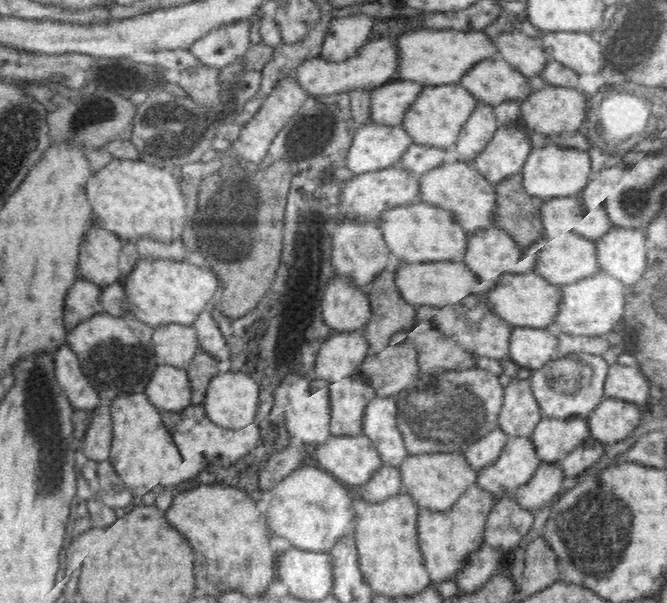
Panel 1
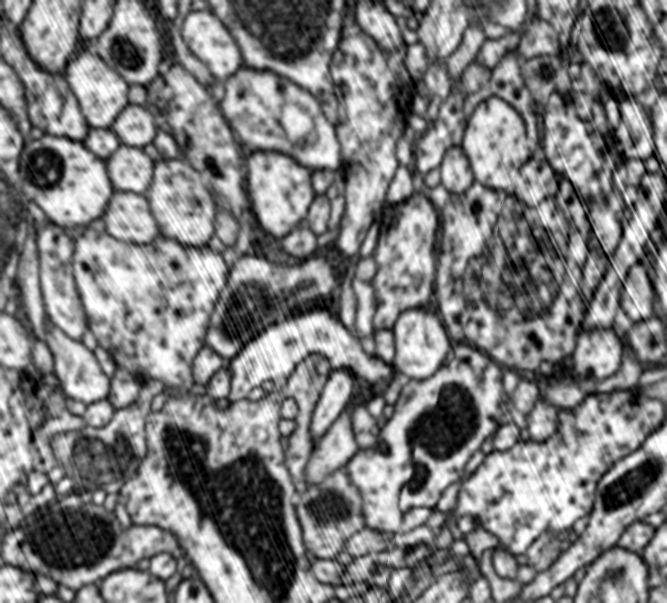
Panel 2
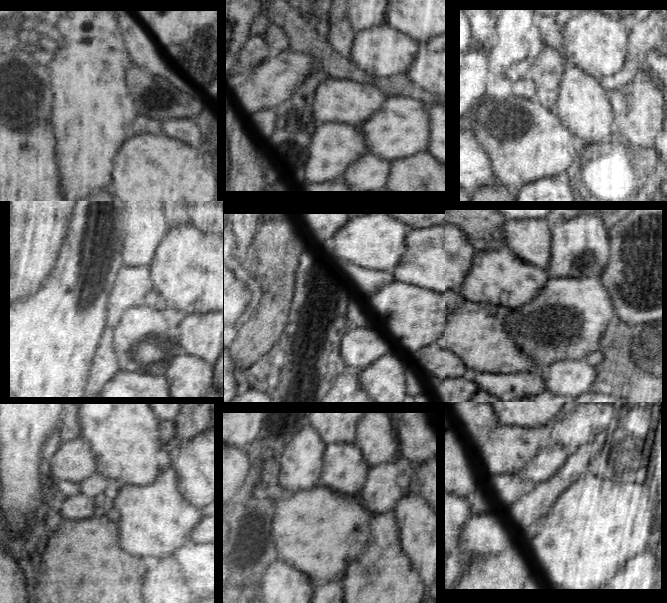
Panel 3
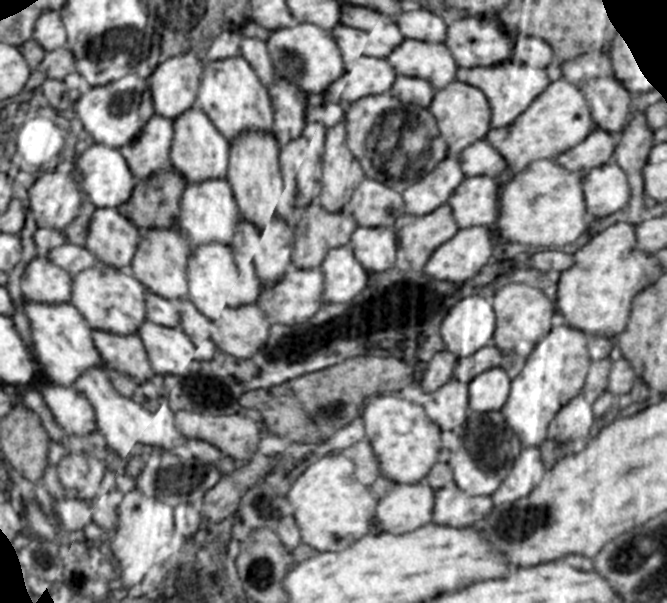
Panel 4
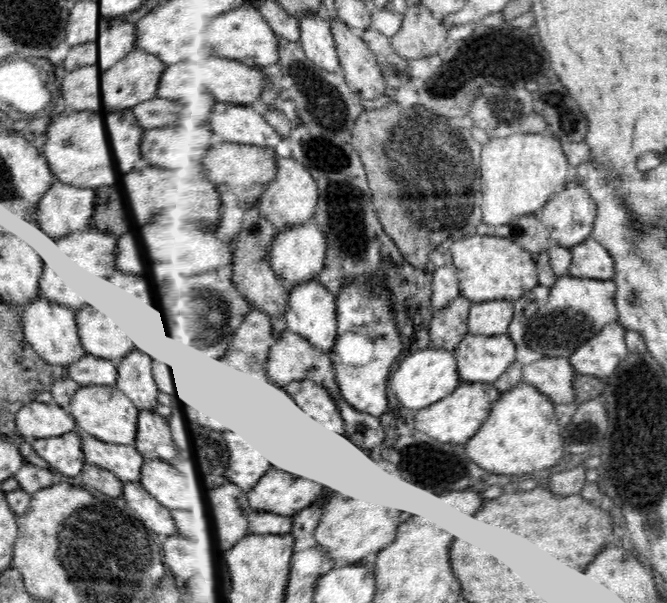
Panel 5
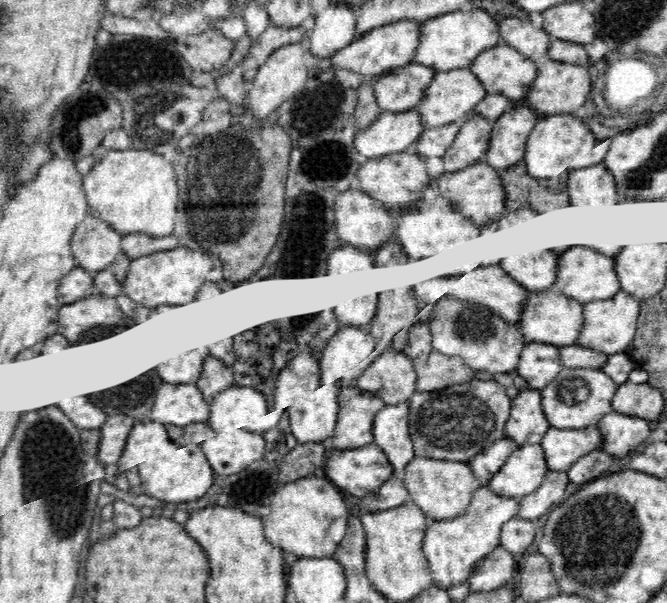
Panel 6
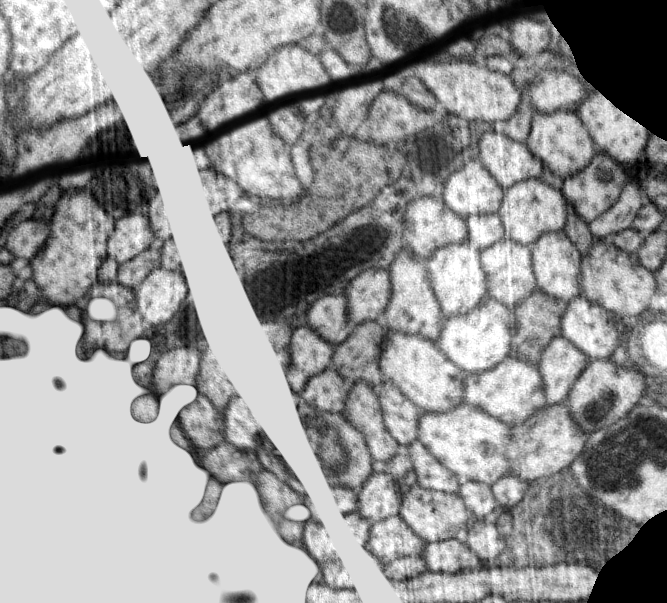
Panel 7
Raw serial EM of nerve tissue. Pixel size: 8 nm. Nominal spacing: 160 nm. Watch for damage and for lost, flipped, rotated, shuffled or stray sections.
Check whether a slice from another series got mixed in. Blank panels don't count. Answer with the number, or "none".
2

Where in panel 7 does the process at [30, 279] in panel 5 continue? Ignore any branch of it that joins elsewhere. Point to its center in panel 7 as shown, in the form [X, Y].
[546, 444]

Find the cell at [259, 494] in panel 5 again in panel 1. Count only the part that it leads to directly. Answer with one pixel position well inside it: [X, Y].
[351, 458]

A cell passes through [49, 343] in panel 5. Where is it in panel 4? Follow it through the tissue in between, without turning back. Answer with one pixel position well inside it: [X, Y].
[231, 93]

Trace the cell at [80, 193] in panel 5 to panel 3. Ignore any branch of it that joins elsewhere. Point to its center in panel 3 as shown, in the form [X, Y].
[529, 239]

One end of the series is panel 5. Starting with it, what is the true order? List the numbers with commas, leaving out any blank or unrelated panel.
5, 6, 1, 4, 7, 3

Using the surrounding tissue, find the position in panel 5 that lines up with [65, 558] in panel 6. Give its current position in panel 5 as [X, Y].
[639, 511]

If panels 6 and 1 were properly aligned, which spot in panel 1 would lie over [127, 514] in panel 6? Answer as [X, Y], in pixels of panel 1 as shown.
[107, 516]

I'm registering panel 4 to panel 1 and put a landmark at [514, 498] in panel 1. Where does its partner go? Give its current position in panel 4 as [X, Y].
[442, 44]

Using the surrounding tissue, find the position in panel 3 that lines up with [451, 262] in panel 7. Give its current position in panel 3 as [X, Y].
[370, 236]

